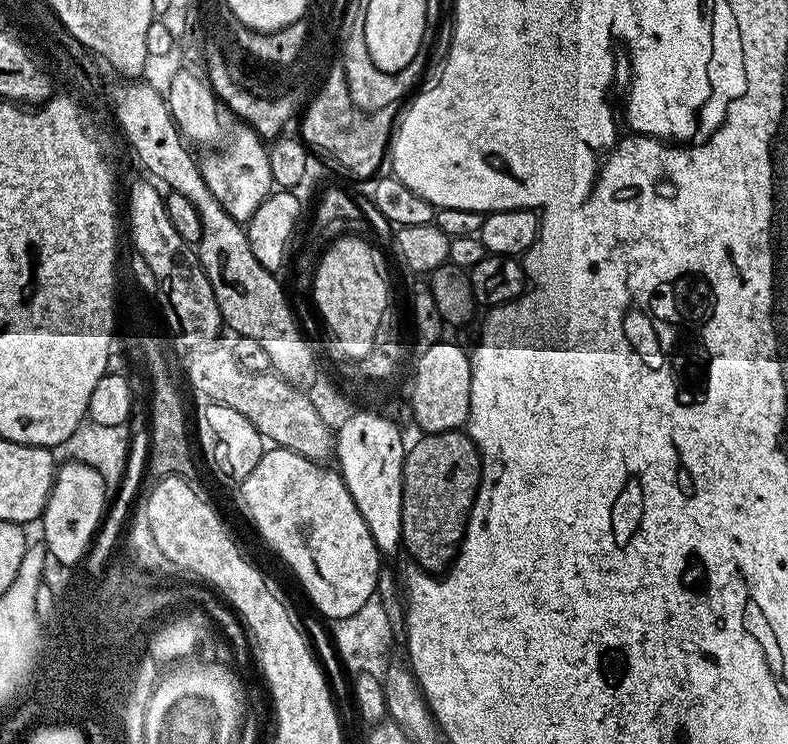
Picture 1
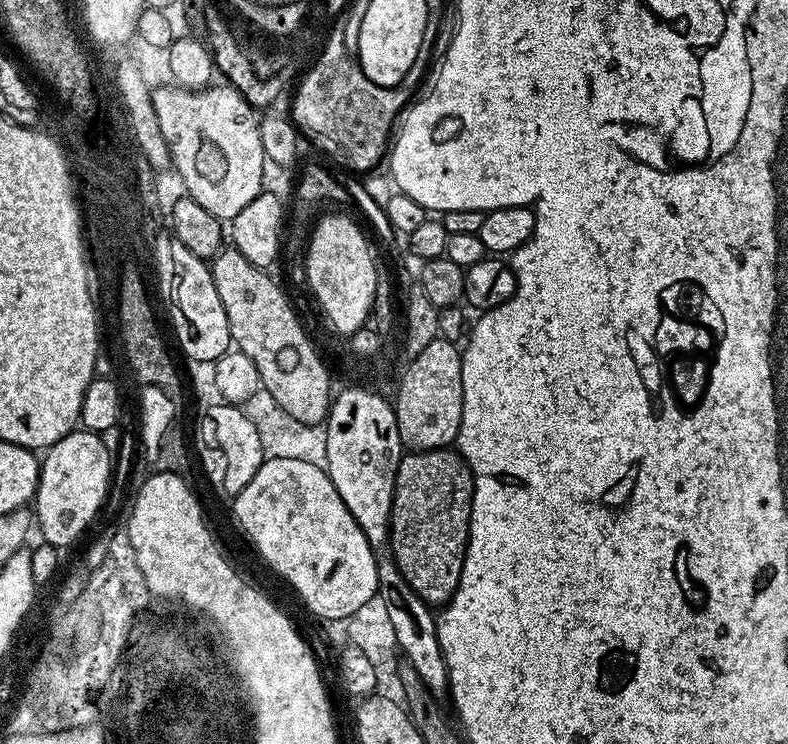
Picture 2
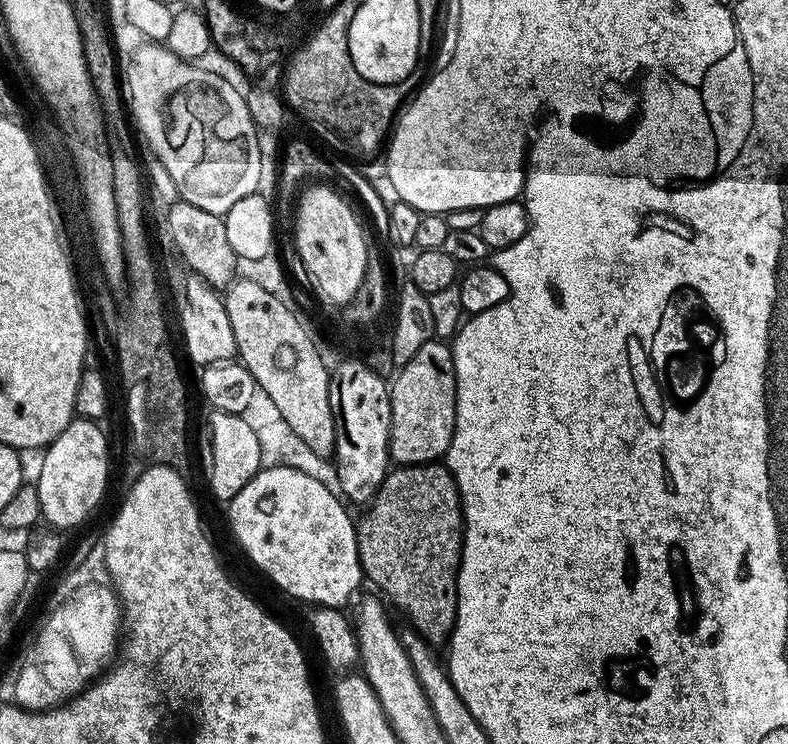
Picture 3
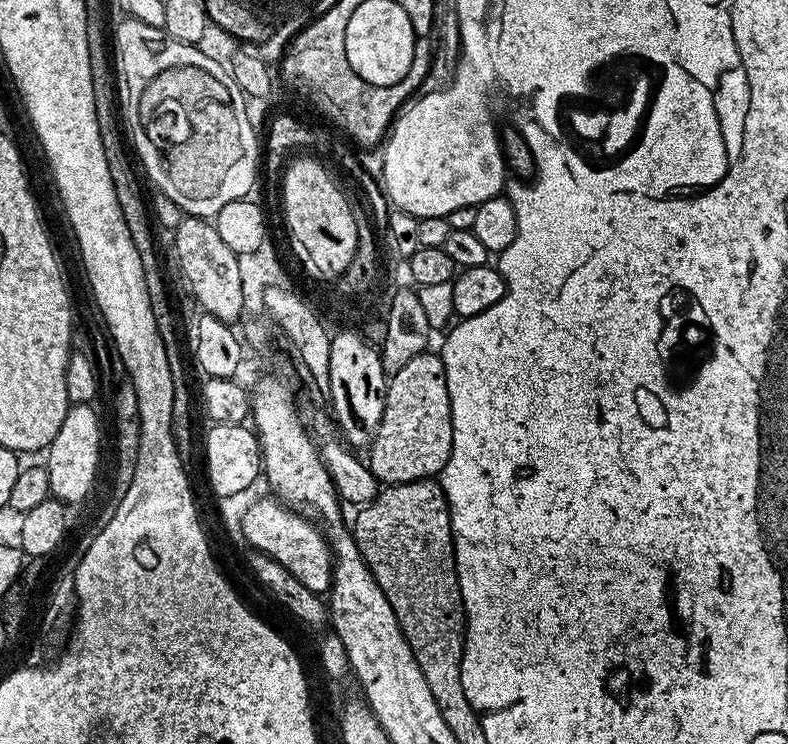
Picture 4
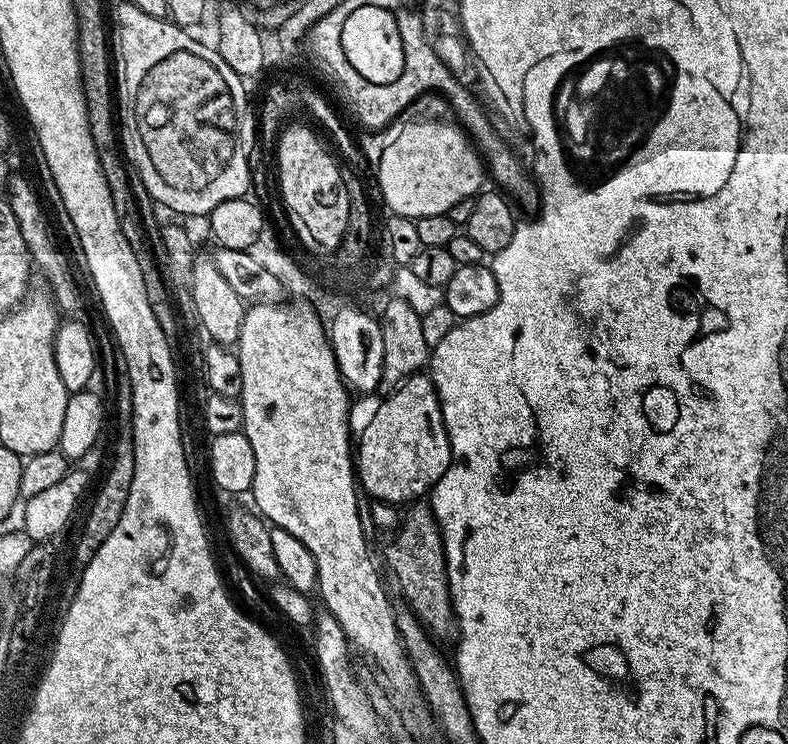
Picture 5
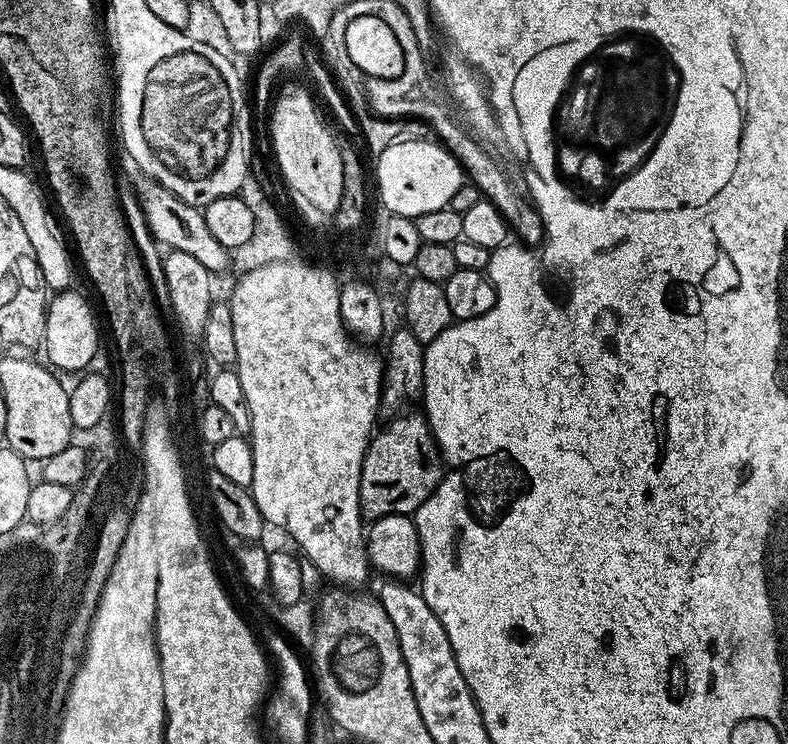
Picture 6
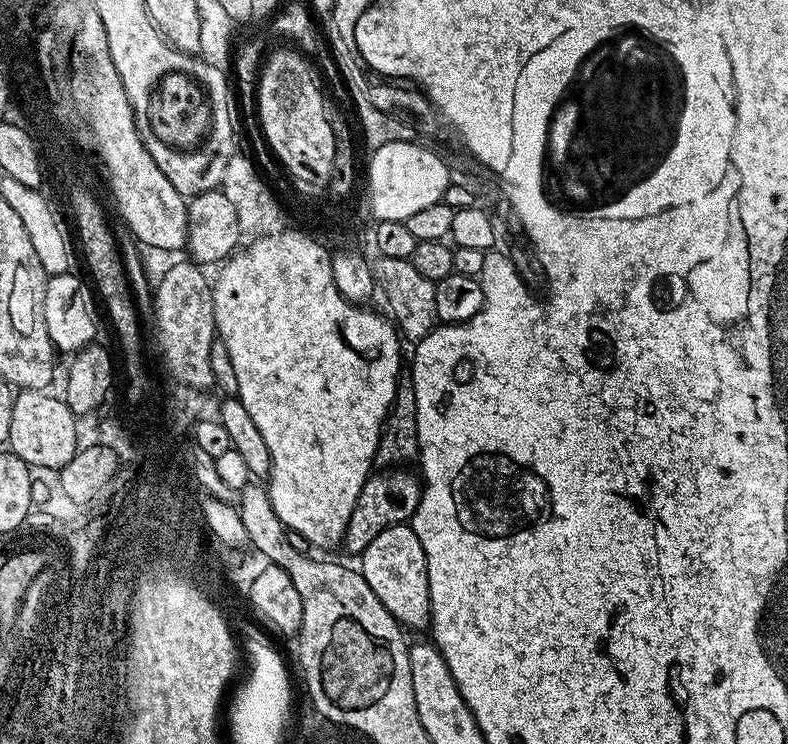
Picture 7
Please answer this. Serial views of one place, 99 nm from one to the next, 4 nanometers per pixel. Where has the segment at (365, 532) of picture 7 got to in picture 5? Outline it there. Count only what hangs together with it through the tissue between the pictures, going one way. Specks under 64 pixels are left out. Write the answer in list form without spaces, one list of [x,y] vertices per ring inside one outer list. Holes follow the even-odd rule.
[[[417,374],[408,379],[393,392],[383,397],[376,413],[368,420],[368,425],[360,432],[360,444],[354,448],[354,471],[361,489],[369,492],[373,501],[393,506],[407,505],[427,497],[437,482],[452,465],[452,447],[448,441],[448,431],[442,418],[440,399],[431,375]]]

